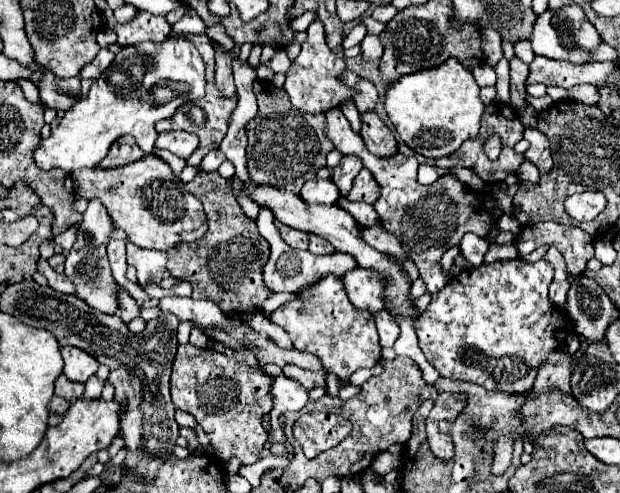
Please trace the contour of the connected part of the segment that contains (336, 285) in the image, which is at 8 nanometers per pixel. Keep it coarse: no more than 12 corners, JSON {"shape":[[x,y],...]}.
{"shape":[[325,276],[269,320],[327,372],[381,360],[373,314]]}

